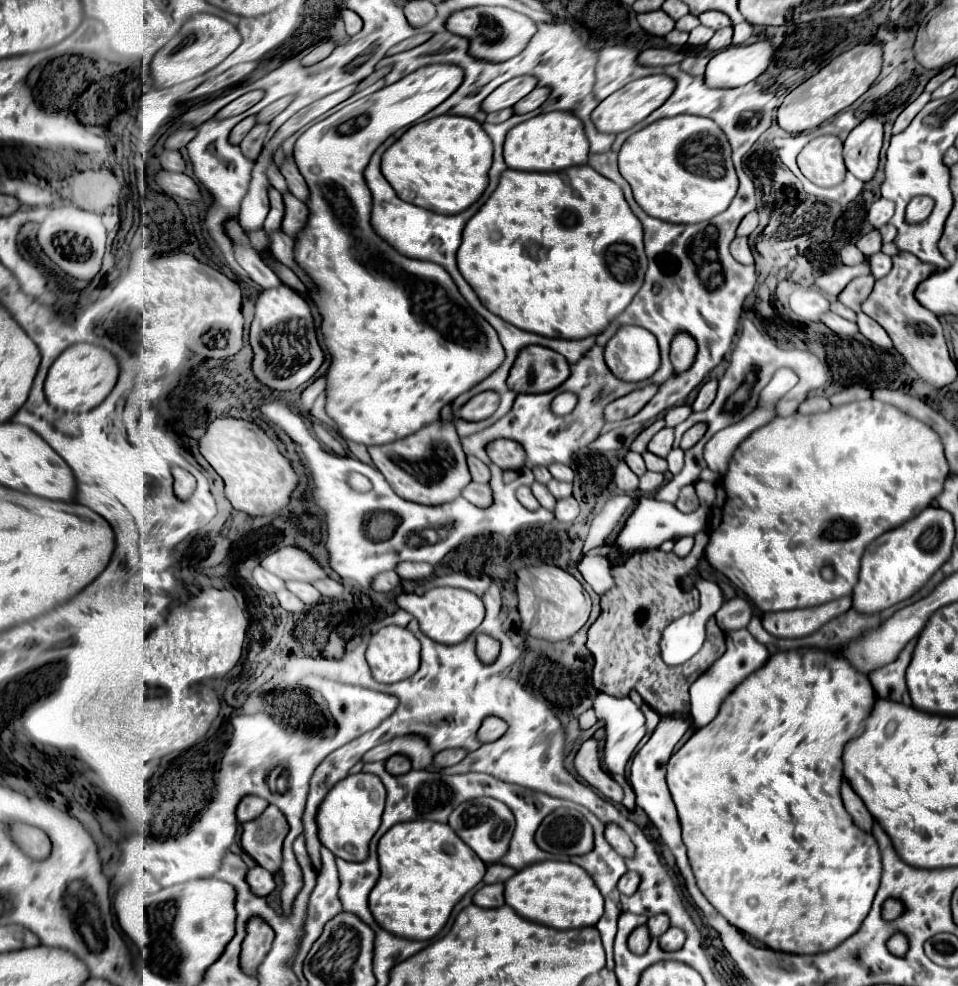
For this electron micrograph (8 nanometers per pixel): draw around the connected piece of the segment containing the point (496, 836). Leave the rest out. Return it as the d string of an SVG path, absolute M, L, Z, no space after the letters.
M479 797L473 801L461 803L449 815L449 827L459 835L459 839L465 845L469 845L479 855L483 863L497 863L509 849L509 841L515 829L515 819L505 803L491 799L491 797Z

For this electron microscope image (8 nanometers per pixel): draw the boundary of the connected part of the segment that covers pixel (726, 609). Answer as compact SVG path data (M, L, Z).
M737 597L719 609L715 619L723 631L733 631L733 629L745 629L747 623L751 621L751 615L753 605L745 597Z

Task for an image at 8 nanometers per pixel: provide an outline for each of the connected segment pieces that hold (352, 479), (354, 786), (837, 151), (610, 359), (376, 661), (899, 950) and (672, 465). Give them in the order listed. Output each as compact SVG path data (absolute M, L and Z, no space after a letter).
M349 475L349 485L355 489L355 491L369 491L371 489L371 481L365 477L365 475Z
M357 773L339 781L323 799L317 811L319 823L319 841L325 845L335 857L345 861L363 861L367 859L369 841L381 825L381 815L387 799L387 789L377 775Z
M821 135L809 141L797 157L801 173L819 187L835 187L845 179L845 163L841 157L843 143L835 135Z
M623 325L605 345L605 361L621 381L645 381L659 367L659 345L651 331Z
M389 625L379 629L367 647L367 663L375 681L395 683L419 669L419 639L405 627Z
M895 933L889 941L887 941L887 949L897 955L897 957L903 957L905 951L909 949L909 943L907 943L907 935L901 935L901 933Z
M673 449L669 455L667 455L667 463L669 463L669 471L675 475L683 469L683 449Z

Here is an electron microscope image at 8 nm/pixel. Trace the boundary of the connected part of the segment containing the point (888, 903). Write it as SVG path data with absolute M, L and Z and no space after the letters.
M887 899L883 904L885 920L891 921L899 917L903 912L903 904L898 899Z

